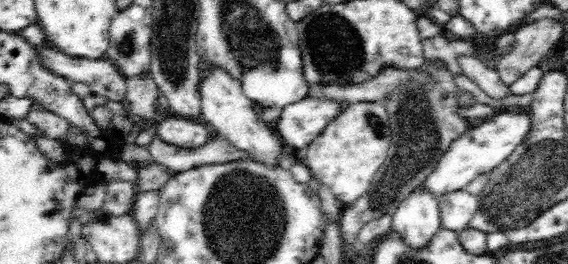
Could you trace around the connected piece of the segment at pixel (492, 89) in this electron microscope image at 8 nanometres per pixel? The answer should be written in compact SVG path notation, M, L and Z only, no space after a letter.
M461 55L457 59L462 74L468 77L472 82L475 82L490 98L494 100L501 100L509 96L510 87L501 79L499 74L494 69L490 69L485 63L481 62L475 56Z

